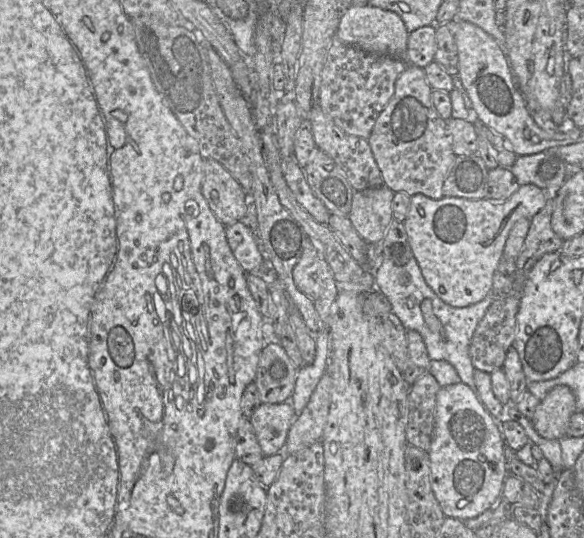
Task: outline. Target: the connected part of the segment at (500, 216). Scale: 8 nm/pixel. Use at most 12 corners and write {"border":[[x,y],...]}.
{"border":[[548,194],[412,195],[403,225],[426,284],[463,308],[492,292],[511,229]]}

